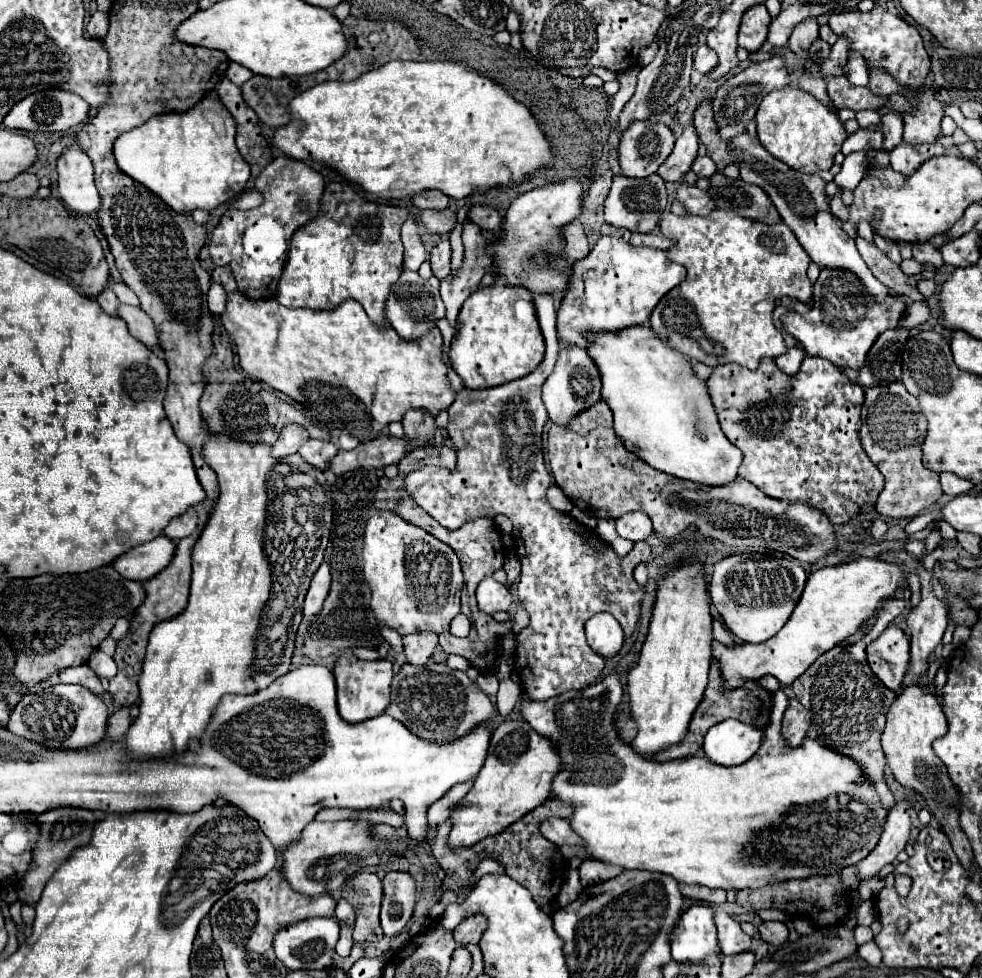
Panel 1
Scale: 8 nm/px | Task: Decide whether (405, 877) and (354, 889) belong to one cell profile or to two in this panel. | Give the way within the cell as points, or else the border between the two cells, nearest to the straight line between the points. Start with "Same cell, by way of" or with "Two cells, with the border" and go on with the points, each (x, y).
Two cells, with the border (382, 881), (384, 896), (380, 909), (380, 925), (383, 929), (384, 935)

